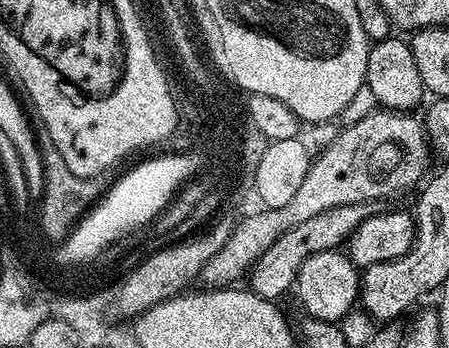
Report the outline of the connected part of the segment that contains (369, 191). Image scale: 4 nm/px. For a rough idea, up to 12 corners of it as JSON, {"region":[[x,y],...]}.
{"region":[[373,109],[309,164],[283,208],[249,215],[202,269],[209,289],[252,272],[284,231],[426,178],[416,114]]}

